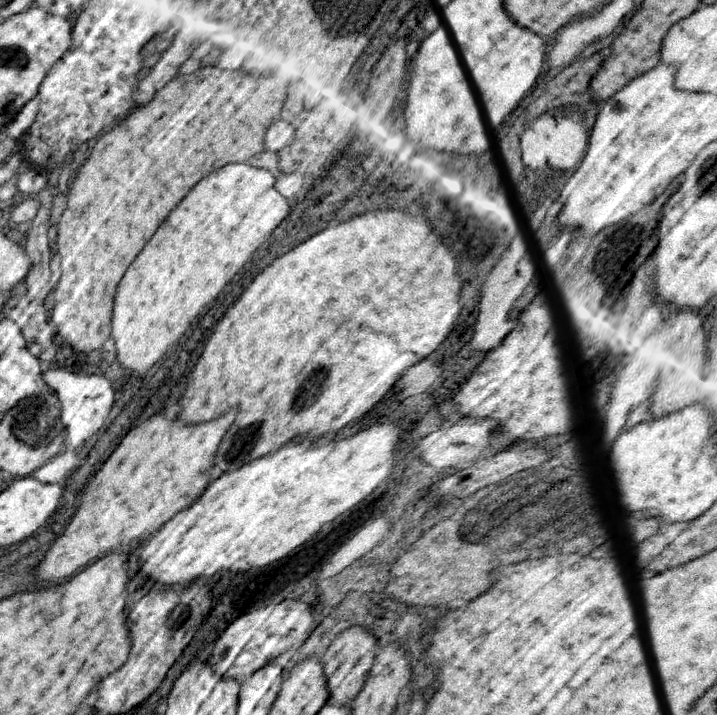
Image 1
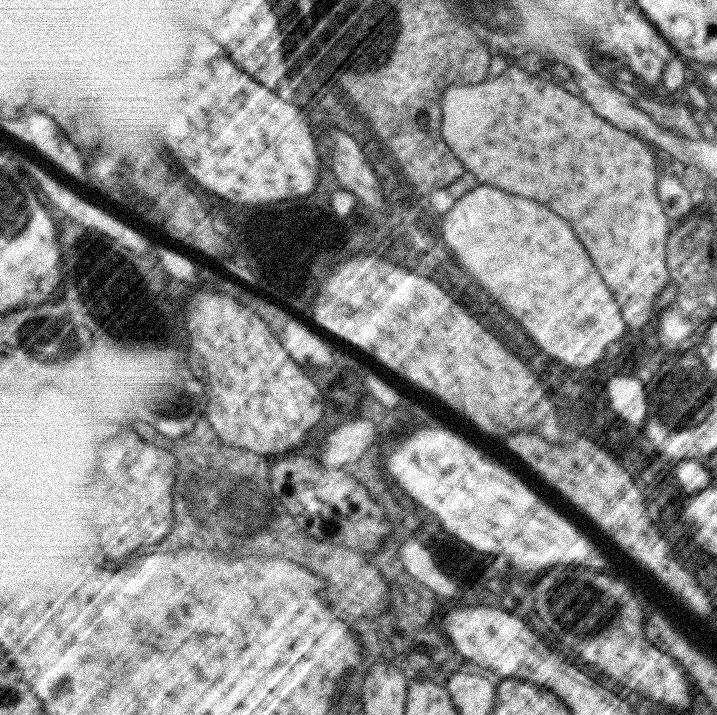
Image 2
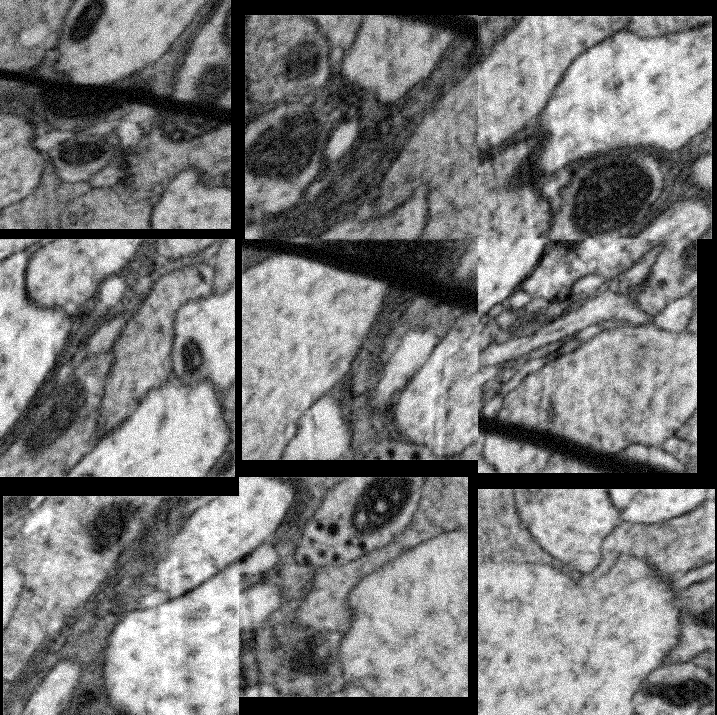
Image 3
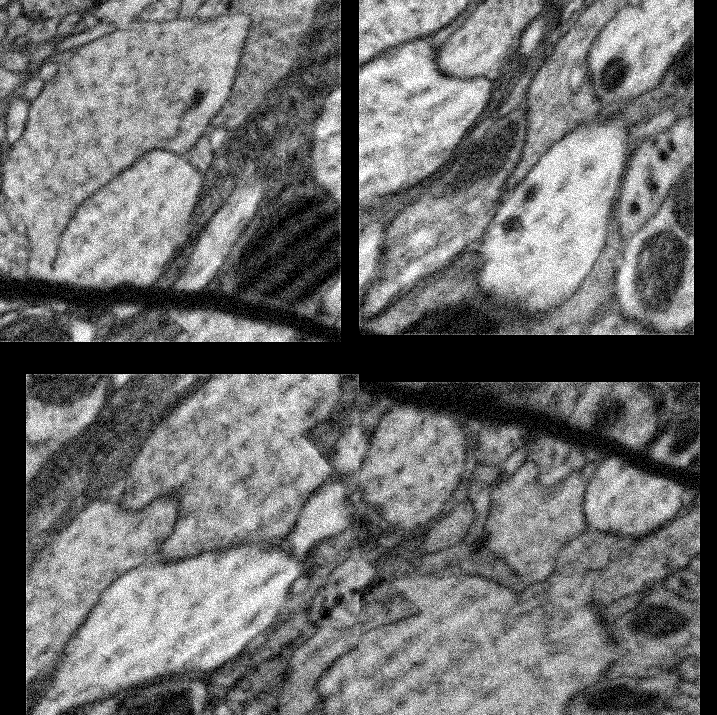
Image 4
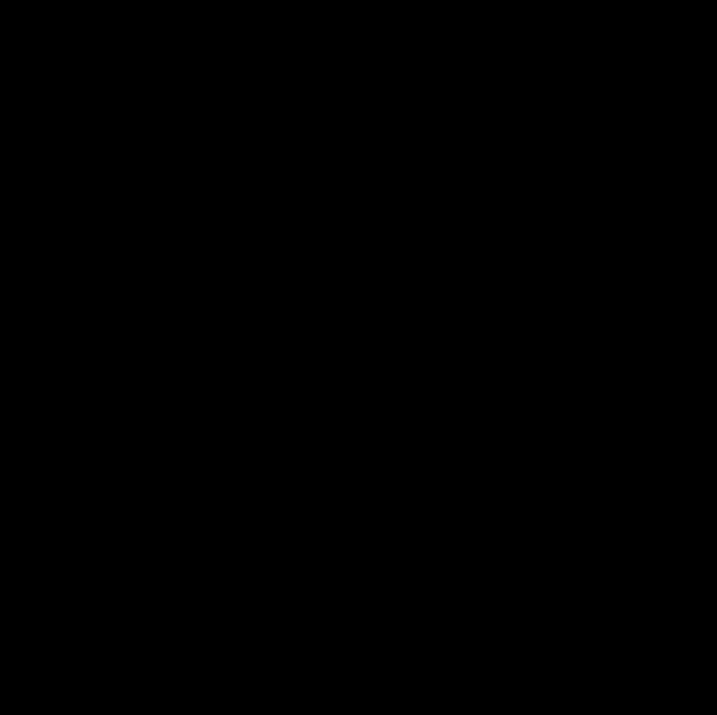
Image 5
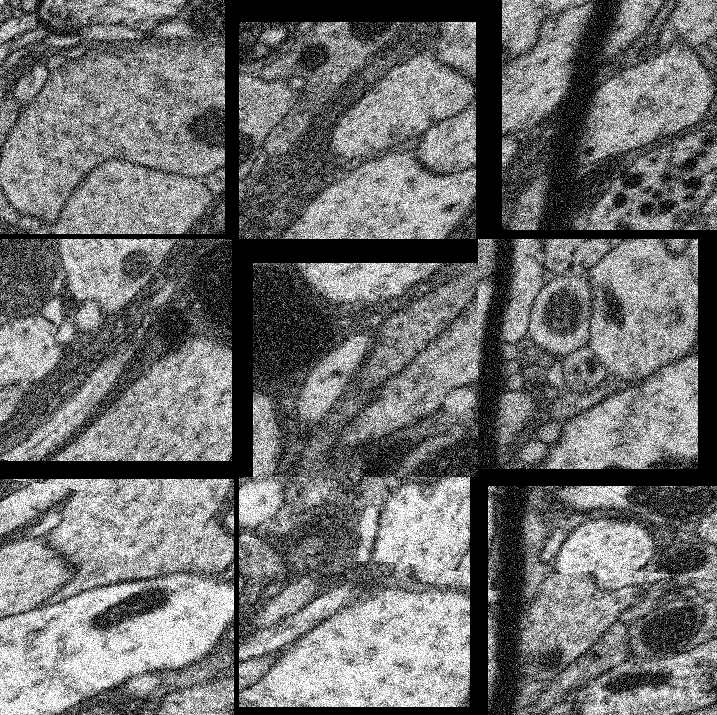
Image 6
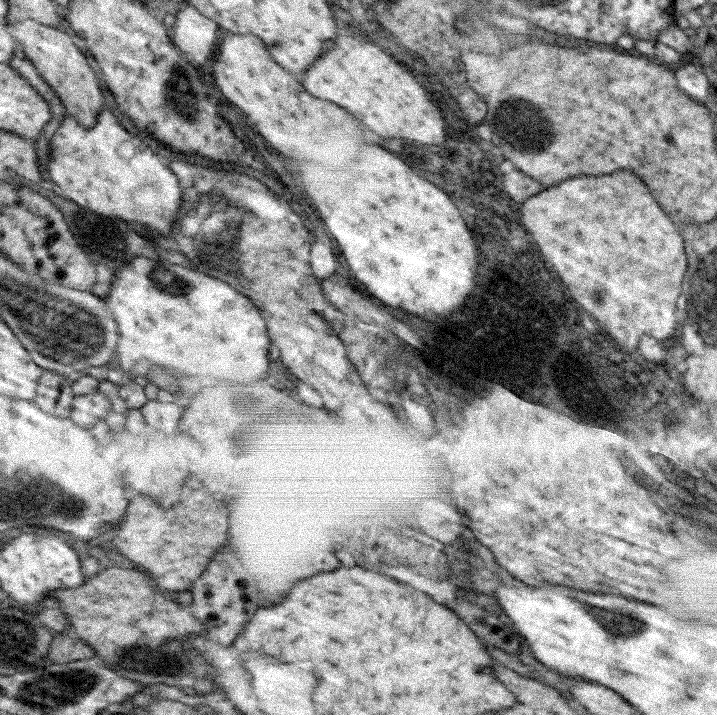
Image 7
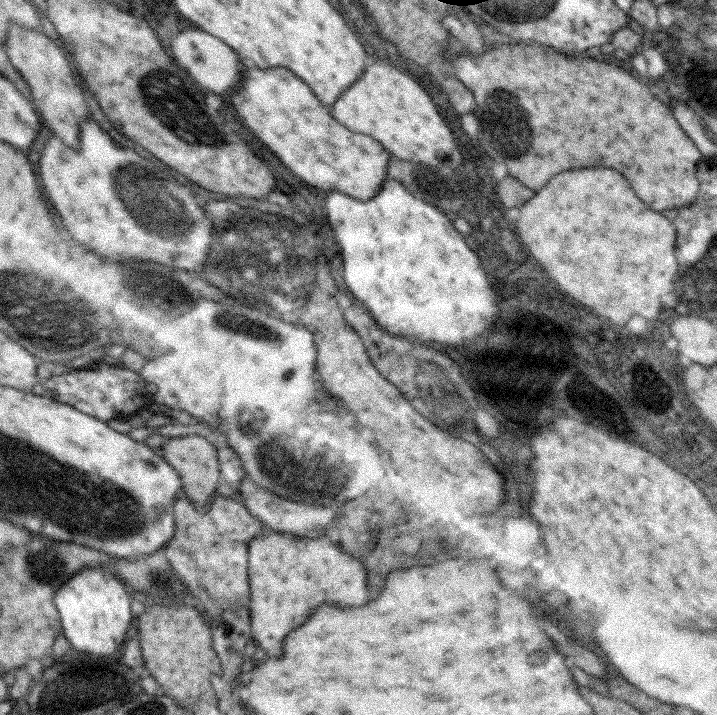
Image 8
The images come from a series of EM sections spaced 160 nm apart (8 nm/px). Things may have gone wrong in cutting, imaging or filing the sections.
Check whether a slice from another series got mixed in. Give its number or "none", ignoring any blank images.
none

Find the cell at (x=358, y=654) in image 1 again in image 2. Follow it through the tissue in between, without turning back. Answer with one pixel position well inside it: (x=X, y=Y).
(x=384, y=694)

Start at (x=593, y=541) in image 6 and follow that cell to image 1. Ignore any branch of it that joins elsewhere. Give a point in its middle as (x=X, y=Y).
(x=668, y=475)

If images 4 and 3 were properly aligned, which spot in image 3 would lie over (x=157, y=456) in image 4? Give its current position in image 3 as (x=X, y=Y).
(x=383, y=197)

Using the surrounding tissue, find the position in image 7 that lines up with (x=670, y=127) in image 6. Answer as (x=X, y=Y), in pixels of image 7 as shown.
(x=57, y=170)

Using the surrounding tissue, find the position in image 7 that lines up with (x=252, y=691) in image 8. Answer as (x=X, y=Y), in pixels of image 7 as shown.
(x=262, y=664)

